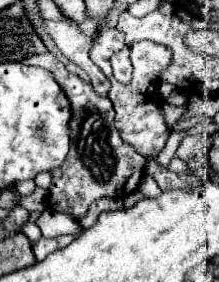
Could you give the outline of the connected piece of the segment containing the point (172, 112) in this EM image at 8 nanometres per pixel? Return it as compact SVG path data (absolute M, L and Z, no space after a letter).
M164 102L162 106L160 106L160 110L164 112L162 116L164 116L164 120L166 120L166 126L168 126L168 132L172 132L172 128L174 128L174 124L178 122L178 118L184 114L186 111L187 103L184 106L172 106L172 104L168 104L168 102Z

